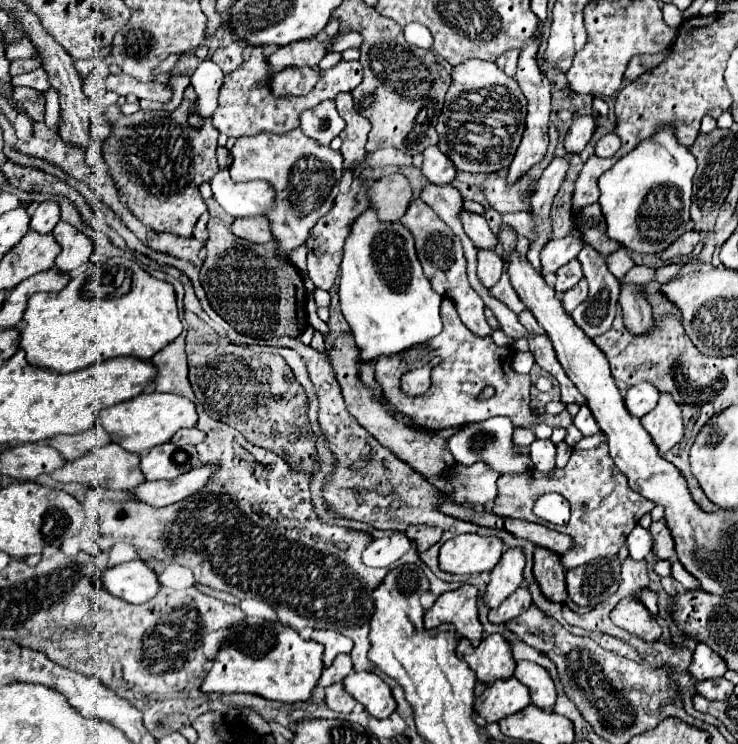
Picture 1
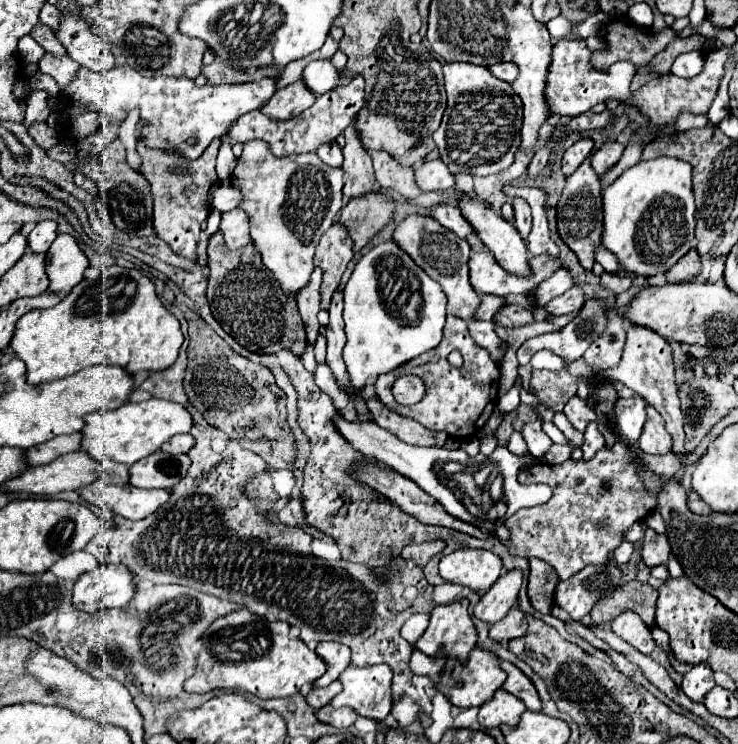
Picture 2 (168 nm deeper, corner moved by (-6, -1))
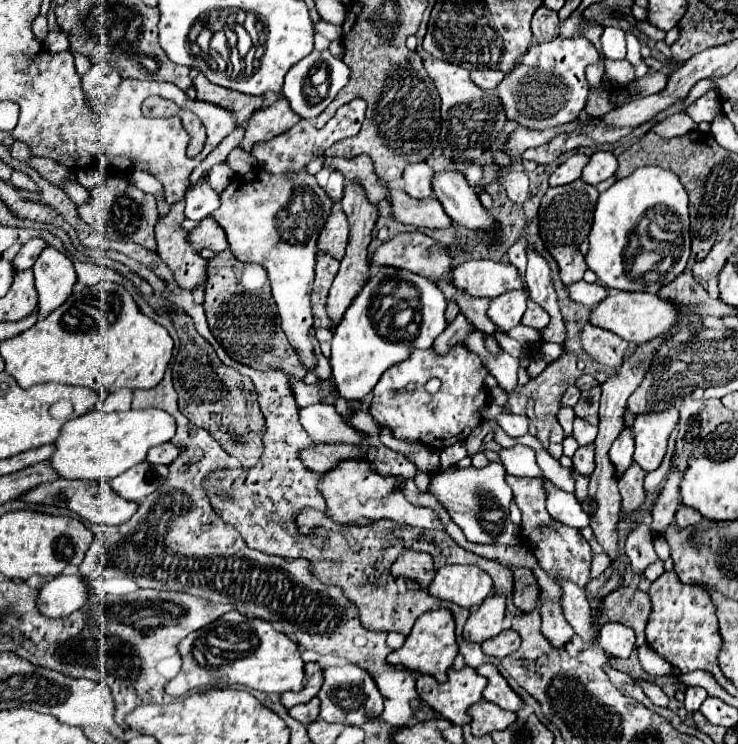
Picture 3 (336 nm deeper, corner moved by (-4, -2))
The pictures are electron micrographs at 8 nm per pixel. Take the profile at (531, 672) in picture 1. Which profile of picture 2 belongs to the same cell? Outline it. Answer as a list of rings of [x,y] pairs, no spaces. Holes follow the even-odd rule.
[[[501,661],[501,669],[507,671],[507,681],[503,683],[503,689],[507,693],[513,693],[517,699],[521,699],[529,711],[539,711],[541,701],[539,701],[539,695],[537,695],[533,683],[509,661]]]

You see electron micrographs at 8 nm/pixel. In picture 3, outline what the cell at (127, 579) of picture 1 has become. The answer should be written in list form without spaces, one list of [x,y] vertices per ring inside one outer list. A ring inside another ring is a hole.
[[[55,576],[39,592],[39,610],[45,616],[59,618],[81,610],[91,596],[91,584],[83,576]]]

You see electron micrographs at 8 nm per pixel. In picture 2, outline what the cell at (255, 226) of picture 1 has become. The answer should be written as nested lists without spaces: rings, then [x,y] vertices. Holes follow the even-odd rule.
[[[233,209],[221,215],[219,231],[223,233],[225,245],[229,249],[241,249],[251,243],[249,239],[249,217],[241,209]]]

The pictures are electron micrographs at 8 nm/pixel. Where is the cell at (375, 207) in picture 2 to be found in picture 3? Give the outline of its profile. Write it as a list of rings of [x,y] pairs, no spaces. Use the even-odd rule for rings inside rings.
[[[333,210],[319,234],[319,252],[329,252],[333,258],[343,260],[349,242],[349,222],[343,210]]]

